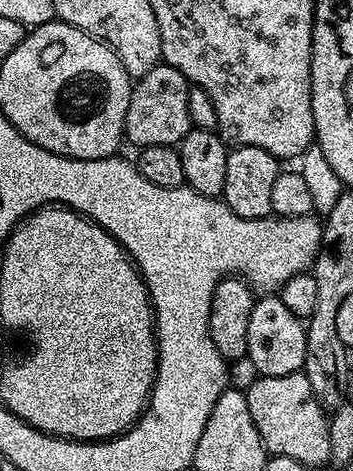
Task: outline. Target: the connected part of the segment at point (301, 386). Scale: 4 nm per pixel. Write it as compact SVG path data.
M296 371L283 377L262 375L254 380L250 387L244 388L247 409L251 409L251 421L255 421L255 429L259 429L259 437L269 455L328 452L329 415L326 408L319 405L311 391L311 381L307 381L304 373Z

